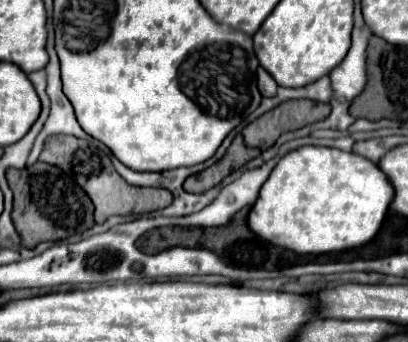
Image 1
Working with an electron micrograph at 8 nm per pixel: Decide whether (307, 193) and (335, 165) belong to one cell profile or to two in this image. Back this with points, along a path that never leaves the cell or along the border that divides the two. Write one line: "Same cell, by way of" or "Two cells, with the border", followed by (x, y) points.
Same cell, by way of (323, 180)

